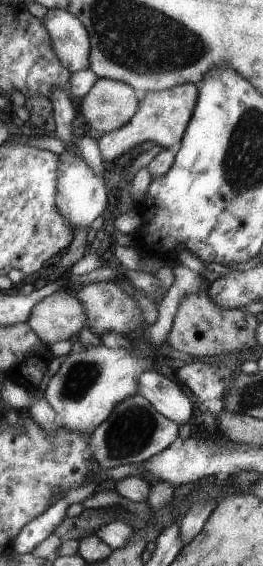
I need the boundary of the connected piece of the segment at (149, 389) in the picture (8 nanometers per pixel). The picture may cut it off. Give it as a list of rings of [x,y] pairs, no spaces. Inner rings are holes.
[[[147,370],[139,375],[138,393],[143,395],[163,416],[180,425],[191,420],[191,400],[175,381],[161,370]]]

